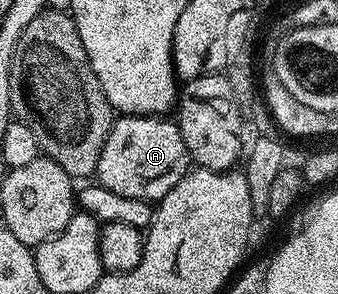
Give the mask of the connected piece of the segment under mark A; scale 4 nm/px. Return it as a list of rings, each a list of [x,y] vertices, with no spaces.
[[[119,115],[108,130],[108,138],[100,150],[100,162],[96,173],[97,183],[103,184],[116,194],[124,194],[124,198],[140,198],[157,202],[180,182],[187,172],[191,171],[192,161],[188,146],[184,146],[184,138],[180,134],[177,123],[166,116],[127,116]]]

